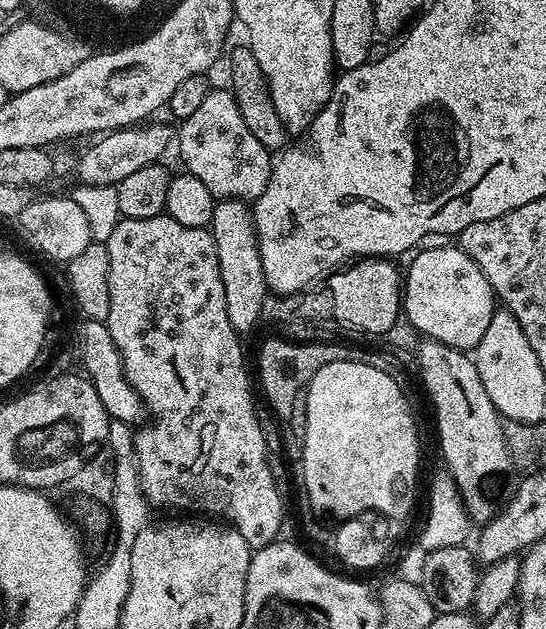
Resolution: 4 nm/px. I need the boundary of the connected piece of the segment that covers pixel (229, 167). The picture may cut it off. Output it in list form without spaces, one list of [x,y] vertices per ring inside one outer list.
[[[213,87],[202,98],[202,103],[190,118],[186,118],[179,125],[180,127],[180,160],[185,164],[187,175],[198,178],[198,182],[203,182],[206,190],[210,190],[213,198],[221,200],[243,200],[245,202],[255,202],[262,195],[268,185],[268,179],[272,173],[270,163],[270,152],[264,148],[262,142],[254,138],[246,123],[239,114],[238,102],[232,96],[227,87]]]

